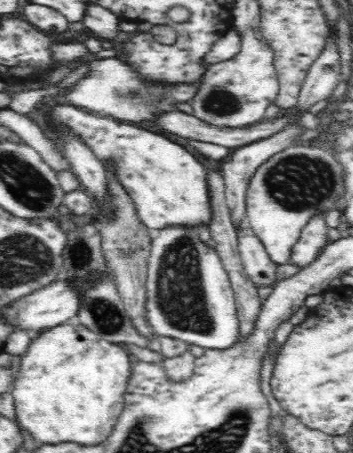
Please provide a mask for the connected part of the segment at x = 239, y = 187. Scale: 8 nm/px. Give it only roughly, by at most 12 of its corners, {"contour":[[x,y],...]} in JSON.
{"contour":[[302,127],[231,151],[221,164],[228,217],[245,224],[246,192],[267,156],[293,146]]}

